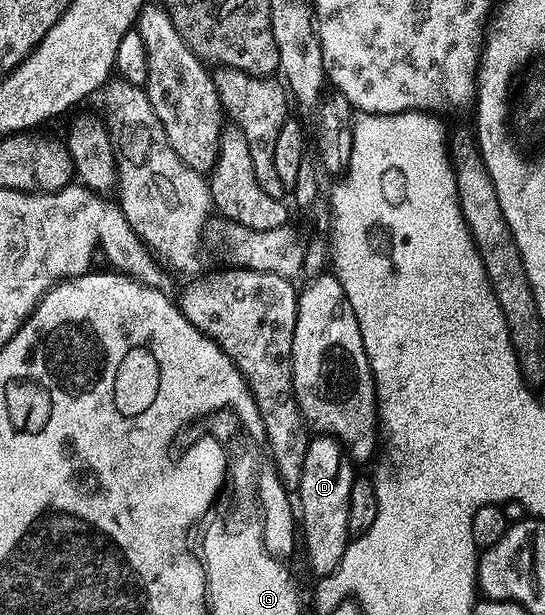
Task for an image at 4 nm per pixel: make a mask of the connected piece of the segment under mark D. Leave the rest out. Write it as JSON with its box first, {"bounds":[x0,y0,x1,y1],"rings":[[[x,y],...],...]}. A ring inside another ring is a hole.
{"bounds":[298,434,354,577],"rings":[[[322,434],[309,438],[306,461],[302,461],[298,519],[302,524],[302,551],[308,554],[308,567],[316,577],[334,573],[342,561],[342,553],[346,553],[348,548],[350,485],[353,478],[354,464],[337,439]]]}

